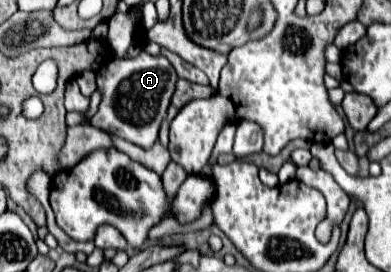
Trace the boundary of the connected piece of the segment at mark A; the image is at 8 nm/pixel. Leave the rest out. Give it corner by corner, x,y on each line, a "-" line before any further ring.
141,51
137,57
111,59
97,71
97,87
103,93
103,101
99,111
91,117
91,125
113,131
143,149
151,149
159,139
159,127
167,115
177,79
173,65
163,55

